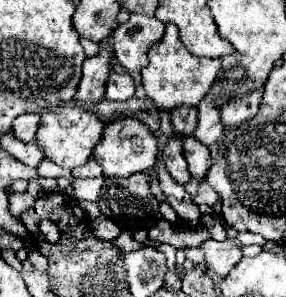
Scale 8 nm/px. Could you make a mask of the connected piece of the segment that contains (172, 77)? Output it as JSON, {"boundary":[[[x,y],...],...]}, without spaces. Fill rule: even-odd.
{"boundary":[[[167,23],[163,39],[149,49],[149,65],[141,69],[143,75],[143,87],[147,91],[147,97],[159,107],[159,109],[175,109],[179,105],[199,105],[199,101],[205,97],[207,89],[211,87],[213,79],[217,77],[221,69],[219,59],[209,57],[195,57],[189,51],[185,51],[183,43],[179,41],[177,25]]]}

